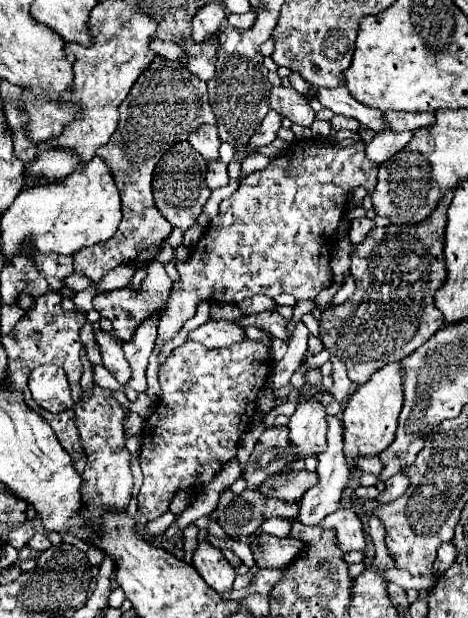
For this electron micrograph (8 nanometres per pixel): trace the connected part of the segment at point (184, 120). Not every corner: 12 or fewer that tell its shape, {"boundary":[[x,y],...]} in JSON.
{"boundary":[[156,57],[96,155],[122,197],[102,247],[74,253],[98,283],[148,263],[172,225],[152,199],[168,147],[214,125],[206,83]]}

